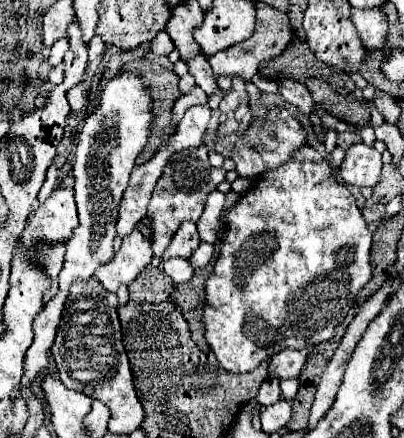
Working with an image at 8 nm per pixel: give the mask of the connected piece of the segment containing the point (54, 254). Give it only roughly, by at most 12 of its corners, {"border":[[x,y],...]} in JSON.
{"border":[[40,245],[34,257],[52,279],[46,303],[58,293],[64,245]]}

